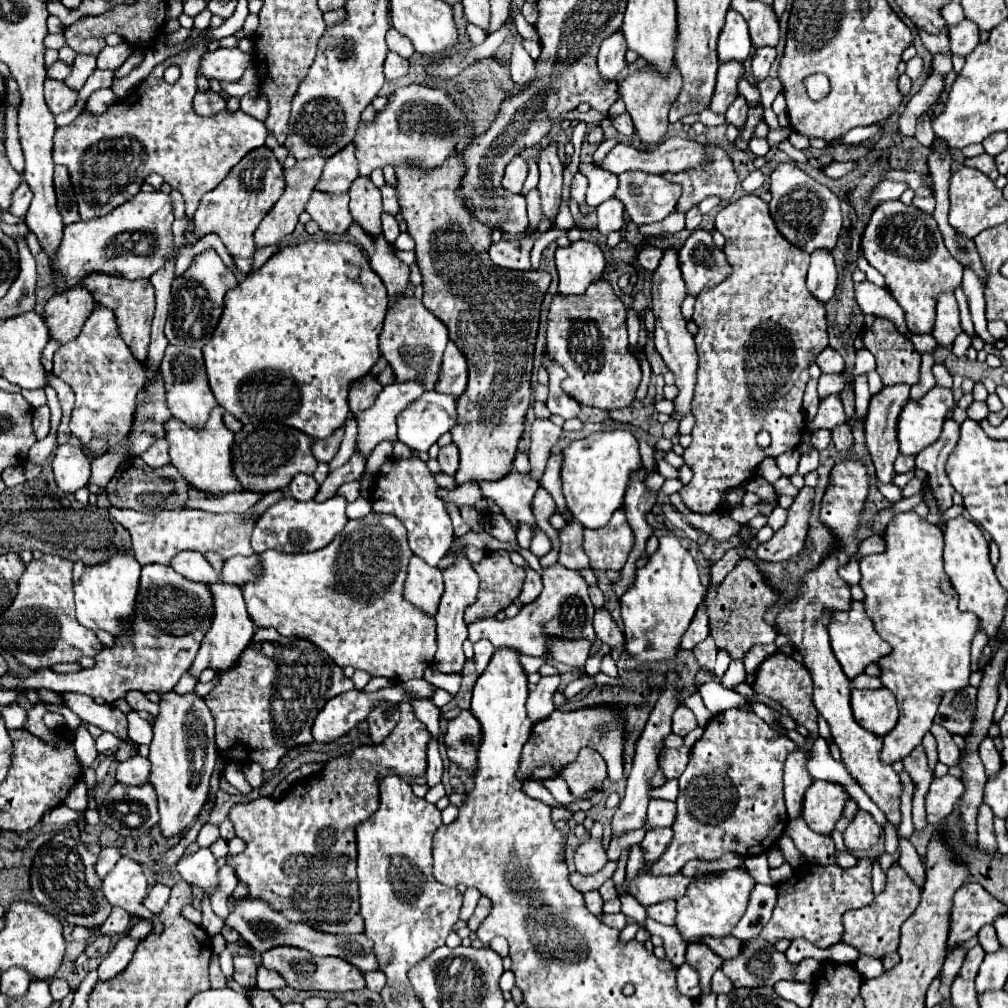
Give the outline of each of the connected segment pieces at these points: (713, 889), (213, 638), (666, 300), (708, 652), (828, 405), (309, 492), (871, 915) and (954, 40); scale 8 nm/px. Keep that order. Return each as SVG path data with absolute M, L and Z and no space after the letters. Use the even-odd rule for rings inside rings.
M744 868L728 870L722 876L706 876L690 884L688 892L678 900L676 928L682 932L682 938L686 942L696 942L702 936L716 936L716 938L728 936L730 930L742 918L752 888L754 880Z
M214 582L208 586L210 586L210 594L214 598L214 618L212 618L210 630L206 632L206 636L202 640L200 652L190 668L190 676L194 676L194 678L198 678L204 668L214 668L216 672L224 672L224 670L232 668L234 662L240 658L240 654L246 650L246 646L256 630L252 618L246 612L242 590L238 586L222 584L222 582Z
M674 248L664 252L664 258L660 260L658 270L654 272L652 278L652 312L656 316L656 332L654 332L654 342L656 350L666 362L666 366L676 374L676 386L680 388L678 398L674 400L678 418L670 420L664 424L664 438L672 438L674 432L678 430L678 422L690 412L690 402L694 396L694 384L696 384L696 370L698 370L698 354L694 346L692 334L686 330L686 320L680 314L680 304L686 298L686 286L682 280L682 272L678 266L678 254Z
M708 636L706 640L702 640L696 648L694 648L694 654L696 654L696 660L702 668L706 670L712 670L714 666L714 660L716 660L716 652L718 652L718 646L714 642L712 636Z
M832 394L820 402L818 414L812 421L808 422L806 430L811 433L817 429L831 430L834 426L841 424L846 424L846 414L844 414L840 398L836 394Z
M296 474L294 482L290 482L288 486L288 494L296 500L312 500L318 488L318 482L310 474Z
M892 864L886 870L886 886L884 890L872 900L872 904L850 910L844 914L844 938L842 942L856 946L862 954L874 954L884 956L888 952L894 952L898 948L900 940L900 926L908 920L908 916L916 910L920 902L920 888L910 880L910 876L900 868L900 864Z
M964 18L956 26L948 26L952 54L968 56L978 46L978 34L980 34L978 26L974 26L974 22L968 22L968 18Z

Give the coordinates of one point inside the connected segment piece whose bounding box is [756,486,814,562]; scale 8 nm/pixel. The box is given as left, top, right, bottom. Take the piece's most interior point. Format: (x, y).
(789, 540)

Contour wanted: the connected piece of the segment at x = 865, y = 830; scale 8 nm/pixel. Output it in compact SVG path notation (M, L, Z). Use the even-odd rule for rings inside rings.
M858 810L850 826L844 830L844 844L848 850L868 850L878 842L880 834L882 828L874 822L874 818L868 812Z

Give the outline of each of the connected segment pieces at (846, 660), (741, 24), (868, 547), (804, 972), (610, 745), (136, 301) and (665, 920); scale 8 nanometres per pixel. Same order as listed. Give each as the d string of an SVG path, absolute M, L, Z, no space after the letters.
M852 602L850 612L838 612L838 614L834 614L832 622L828 626L828 632L830 632L830 642L832 642L834 656L840 662L844 674L850 680L854 680L858 674L862 674L868 664L874 664L880 658L884 658L886 654L890 654L890 644L884 642L878 636L878 632L872 626L872 620L866 616L866 610L864 610L862 602Z
M730 8L726 14L724 30L718 40L718 60L720 62L730 62L730 60L744 62L750 56L750 50L752 50L752 42L748 34L748 24L740 12Z
M872 536L872 538L866 538L862 544L860 544L860 556L868 556L868 554L878 554L886 550L886 540L882 536Z
M806 958L798 964L796 972L794 972L794 982L812 982L814 974L820 970L820 964L812 958Z
M600 706L600 708L588 708L578 712L562 712L554 710L546 720L538 722L532 728L532 736L526 742L522 750L522 764L518 770L518 776L528 780L546 780L560 774L560 770L574 762L580 748L594 748L600 752L600 756L608 764L608 778L620 780L622 778L622 746L624 746L624 732L622 732L622 718L616 710Z
M90 274L82 280L82 286L86 286L92 292L98 304L106 306L108 310L114 310L122 340L130 346L130 352L142 364L142 358L148 356L150 324L154 316L154 288L150 286L150 280L124 280L124 278L112 278L108 274Z
M666 900L666 902L658 902L654 906L648 908L648 916L660 924L666 926L674 926L674 918L676 918L676 902L674 900Z

